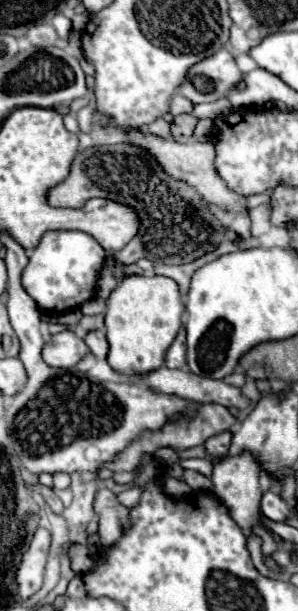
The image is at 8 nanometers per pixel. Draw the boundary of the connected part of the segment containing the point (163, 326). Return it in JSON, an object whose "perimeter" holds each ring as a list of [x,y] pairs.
{"perimeter":[[[124,276],[108,298],[106,338],[110,344],[108,364],[126,374],[144,374],[164,364],[164,354],[182,326],[184,304],[178,284],[168,276]]]}

